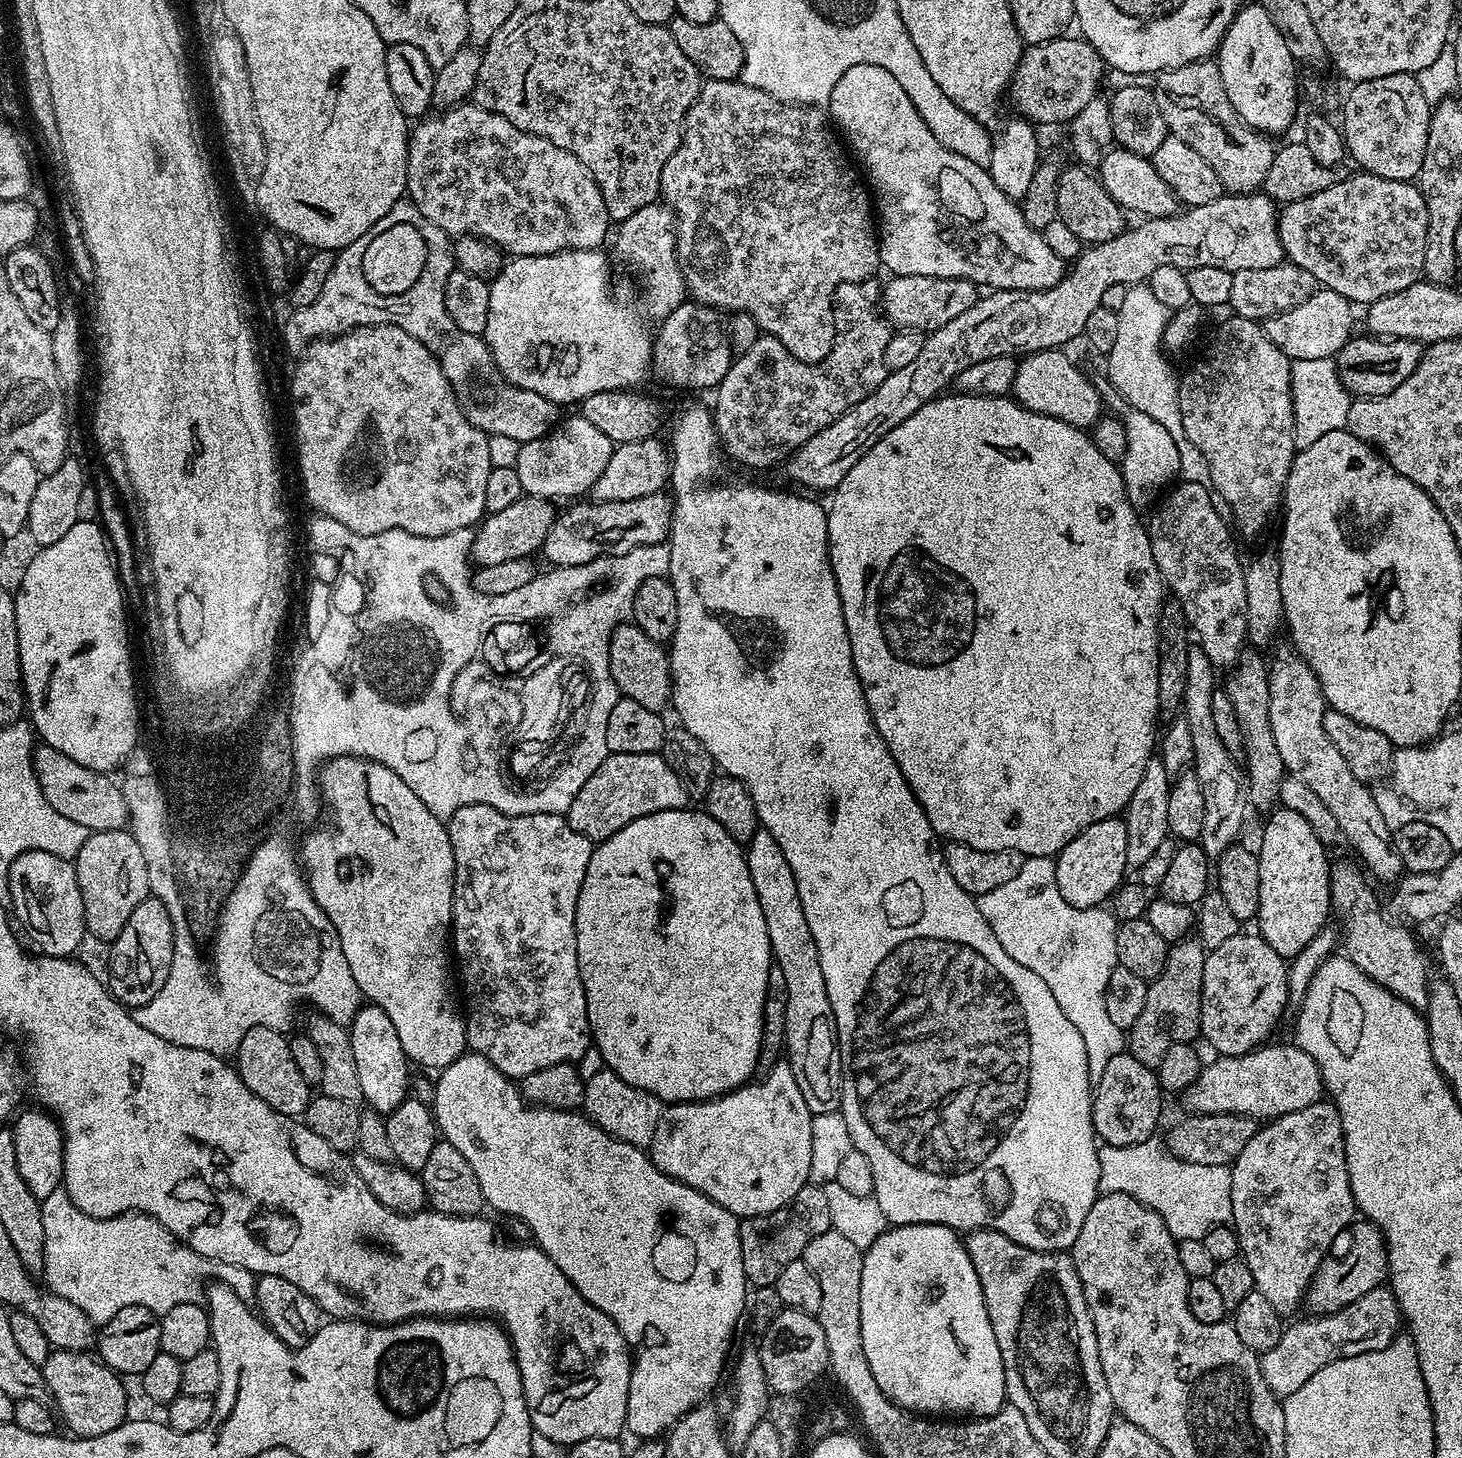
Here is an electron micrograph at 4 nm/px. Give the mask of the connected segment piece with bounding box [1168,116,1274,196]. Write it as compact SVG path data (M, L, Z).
M1212 116L1210 120L1171 120L1168 123L1168 131L1171 135L1182 138L1186 146L1191 146L1210 162L1214 174L1218 174L1218 182L1222 182L1225 193L1245 196L1247 192L1255 192L1263 189L1266 170L1270 170L1274 144L1263 132L1252 128L1248 132L1240 132L1240 142L1234 138L1234 134L1224 126L1222 120Z

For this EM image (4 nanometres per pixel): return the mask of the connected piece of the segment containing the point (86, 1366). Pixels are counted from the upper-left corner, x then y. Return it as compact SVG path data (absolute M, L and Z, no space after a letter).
M52 1350L42 1367L48 1395L59 1419L63 1425L65 1422L68 1426L69 1433L80 1438L106 1434L123 1424L129 1415L125 1381L111 1368L107 1368L95 1355L92 1355L93 1357L88 1355L92 1354L87 1351Z

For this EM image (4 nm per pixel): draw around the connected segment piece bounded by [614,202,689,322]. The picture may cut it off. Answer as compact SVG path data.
M657 202L655 204L647 204L646 206L642 206L642 210L638 210L635 214L630 214L630 218L626 218L625 220L619 221L618 227L620 228L617 230L615 229L614 232L614 240L616 236L616 256L618 259L621 260L624 264L629 264L630 267L633 268L634 271L640 275L640 280L644 283L644 304L648 307L647 315L651 317L653 316L656 322L661 320L665 320L666 317L669 316L674 310L678 310L678 306L682 303L685 303L689 299L688 295L688 287L686 286L686 282L682 278L682 274L680 273L680 267L678 266L678 262L676 261L676 218L672 214L671 208L665 206L663 203Z

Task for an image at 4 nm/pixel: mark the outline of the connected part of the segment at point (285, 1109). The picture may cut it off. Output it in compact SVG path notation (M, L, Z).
M256 1026L246 1030L239 1048L234 1053L234 1067L240 1073L242 1082L258 1098L266 1102L276 1112L289 1118L303 1117L308 1104L314 1095L313 1089L298 1074L298 1066L294 1066L294 1058L290 1054L289 1037L283 1032L276 1032L266 1026Z

